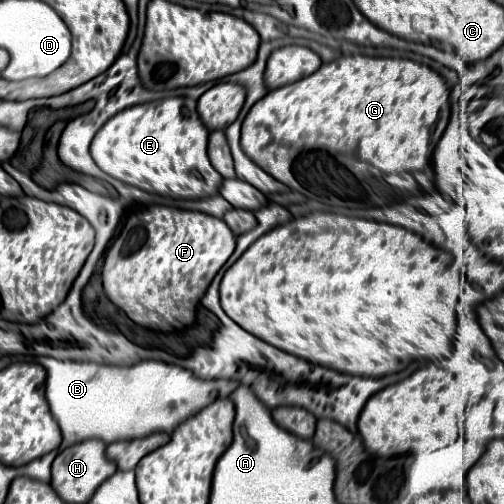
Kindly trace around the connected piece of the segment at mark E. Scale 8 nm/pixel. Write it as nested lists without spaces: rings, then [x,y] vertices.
[[[170,96],[118,112],[94,136],[90,154],[106,174],[126,184],[170,198],[198,200],[218,194],[222,186],[222,176],[208,160],[206,142],[208,130],[198,118],[196,100]]]

